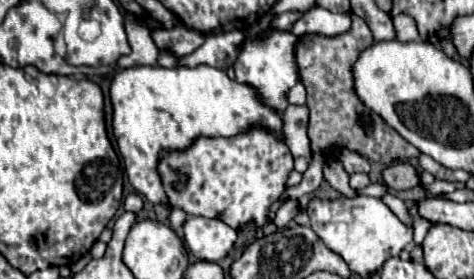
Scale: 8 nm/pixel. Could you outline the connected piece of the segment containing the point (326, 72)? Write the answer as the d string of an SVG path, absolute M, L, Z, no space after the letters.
M351 14L351 28L339 36L301 36L297 42L297 66L301 82L307 88L307 106L311 110L309 120L309 140L313 152L327 154L335 146L345 146L361 156L381 162L393 164L397 160L415 158L421 152L405 142L393 128L389 128L381 116L369 110L353 90L353 64L359 54L373 44L373 34L363 18Z

